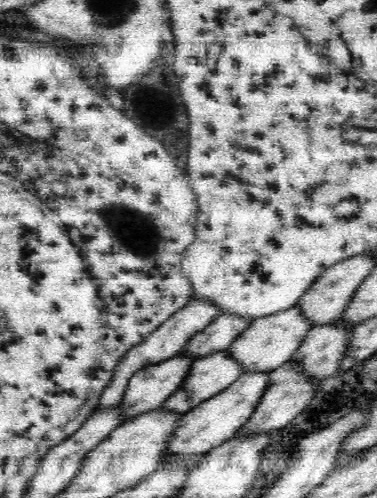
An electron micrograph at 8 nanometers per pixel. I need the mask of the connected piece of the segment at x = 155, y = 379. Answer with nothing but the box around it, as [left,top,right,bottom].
[121,353,196,421]

